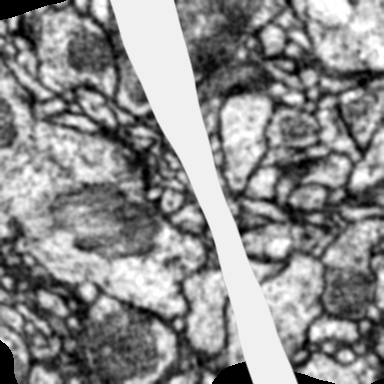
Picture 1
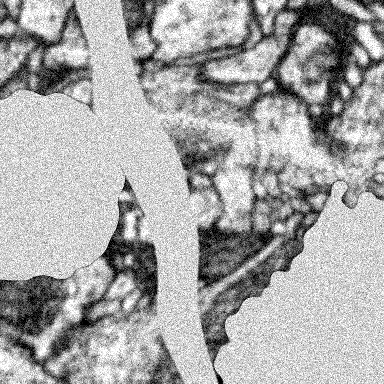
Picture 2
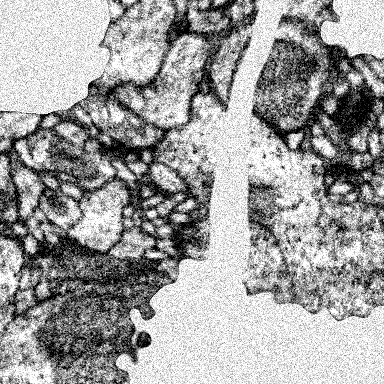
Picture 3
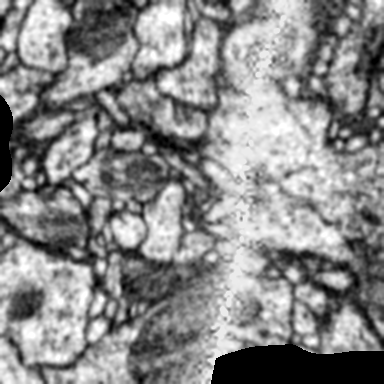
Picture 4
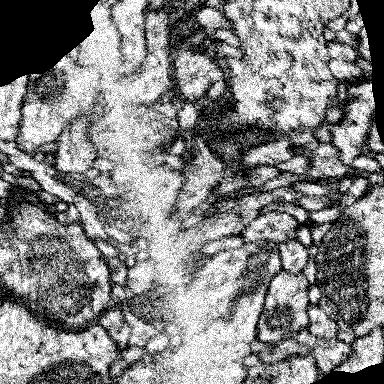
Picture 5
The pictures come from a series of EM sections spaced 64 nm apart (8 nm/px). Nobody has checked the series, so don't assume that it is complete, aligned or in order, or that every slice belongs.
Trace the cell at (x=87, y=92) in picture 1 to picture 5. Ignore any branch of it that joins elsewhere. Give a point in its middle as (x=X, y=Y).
(x=295, y=258)

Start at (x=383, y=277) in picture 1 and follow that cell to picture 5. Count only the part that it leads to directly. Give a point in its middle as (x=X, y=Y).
(x=1, y=99)

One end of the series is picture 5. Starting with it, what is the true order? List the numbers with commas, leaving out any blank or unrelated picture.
5, 2, 4, 3, 1

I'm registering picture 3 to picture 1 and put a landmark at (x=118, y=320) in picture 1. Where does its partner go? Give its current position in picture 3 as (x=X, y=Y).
(x=284, y=103)

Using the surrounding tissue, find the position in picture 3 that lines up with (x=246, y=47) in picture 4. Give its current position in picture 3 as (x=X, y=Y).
(x=237, y=54)

